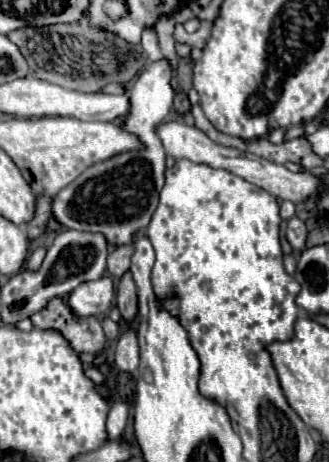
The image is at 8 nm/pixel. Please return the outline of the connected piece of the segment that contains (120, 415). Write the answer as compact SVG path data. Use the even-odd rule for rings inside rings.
M125 402L111 404L107 416L107 440L115 440L123 434L123 428L127 424L127 414L129 414L129 404Z

